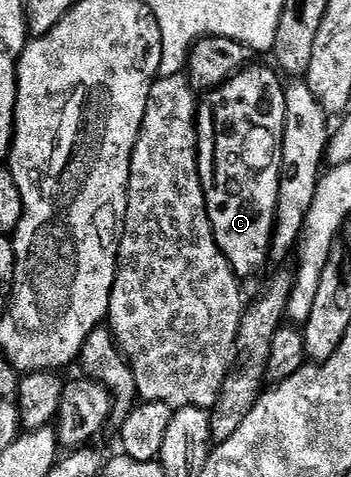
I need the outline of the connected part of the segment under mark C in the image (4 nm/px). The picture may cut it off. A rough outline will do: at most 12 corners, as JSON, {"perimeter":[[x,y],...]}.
{"perimeter":[[250,64],[203,93],[198,175],[242,280],[267,265],[286,86]]}

